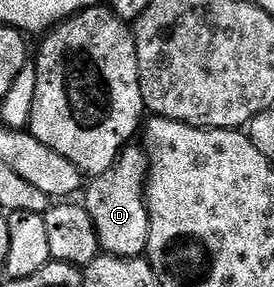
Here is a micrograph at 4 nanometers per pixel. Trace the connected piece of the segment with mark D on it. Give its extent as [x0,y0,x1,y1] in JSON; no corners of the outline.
[85,143,149,257]

